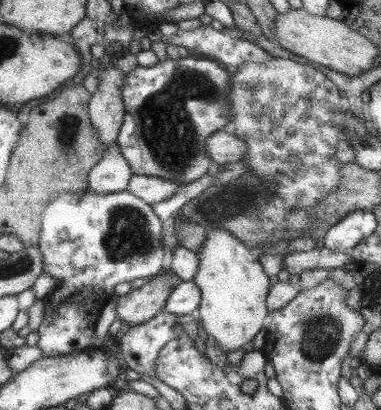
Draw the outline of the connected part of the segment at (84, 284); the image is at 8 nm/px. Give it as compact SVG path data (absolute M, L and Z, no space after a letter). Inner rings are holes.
M121 190L115 193L79 193L59 194L42 210L41 233L38 250L42 252L43 273L57 279L55 289L42 301L43 320L37 329L36 347L42 358L53 358L82 351L87 348L93 327L89 323L97 321L97 313L114 293L120 283L143 279L157 275L163 269L163 247L161 247L161 221L153 215L149 204L131 192Z

